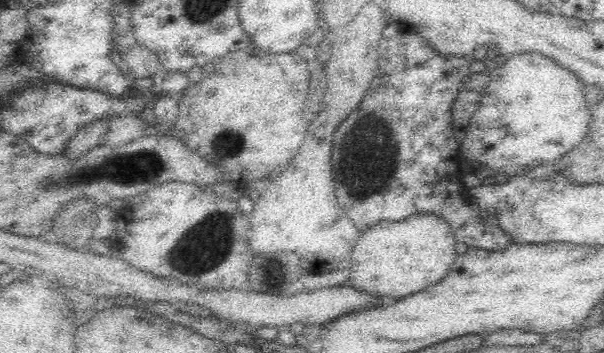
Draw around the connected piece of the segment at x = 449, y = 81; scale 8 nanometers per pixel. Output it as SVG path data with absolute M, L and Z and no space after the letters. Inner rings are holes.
M388 24L380 39L379 66L360 108L354 110L334 134L332 170L338 204L359 230L366 230L382 220L400 222L418 212L433 212L452 227L458 242L489 251L506 248L511 243L510 237L498 225L484 219L476 202L466 195L470 177L463 170L461 151L452 135L450 111L464 78L470 74L468 58L442 57L416 32Z

